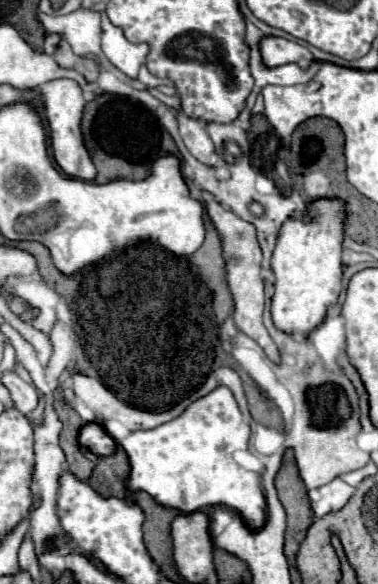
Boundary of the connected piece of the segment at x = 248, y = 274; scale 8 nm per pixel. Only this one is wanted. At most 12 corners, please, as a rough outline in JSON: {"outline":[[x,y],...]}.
{"outline":[[218,201],[206,211],[222,235],[232,319],[268,355],[262,249],[256,227]]}

